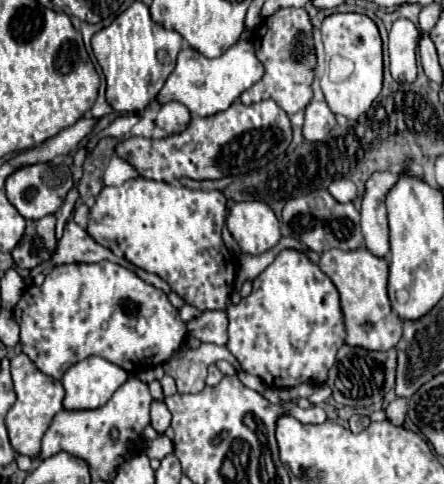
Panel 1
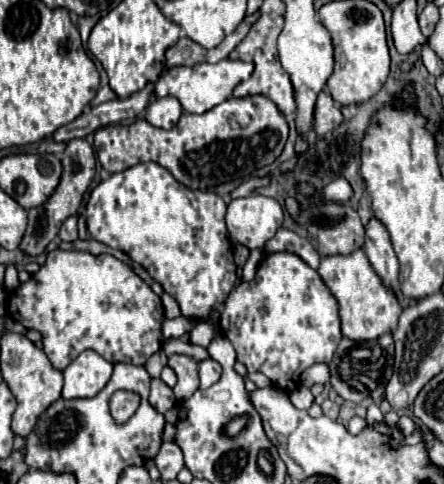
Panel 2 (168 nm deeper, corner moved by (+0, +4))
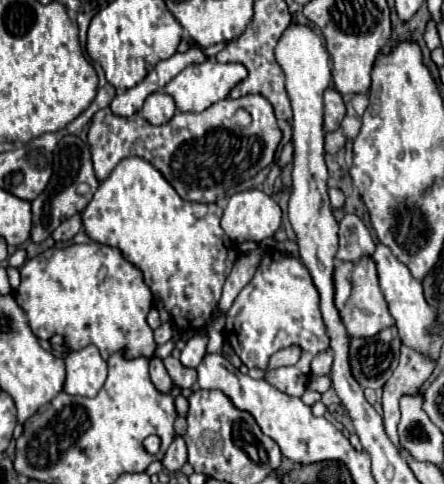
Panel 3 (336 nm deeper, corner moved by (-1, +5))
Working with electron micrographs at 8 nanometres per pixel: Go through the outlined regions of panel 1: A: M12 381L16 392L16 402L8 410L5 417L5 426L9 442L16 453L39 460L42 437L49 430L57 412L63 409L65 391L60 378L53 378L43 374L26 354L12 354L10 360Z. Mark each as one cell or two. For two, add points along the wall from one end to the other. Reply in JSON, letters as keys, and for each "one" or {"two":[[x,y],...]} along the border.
{"A":"one"}

